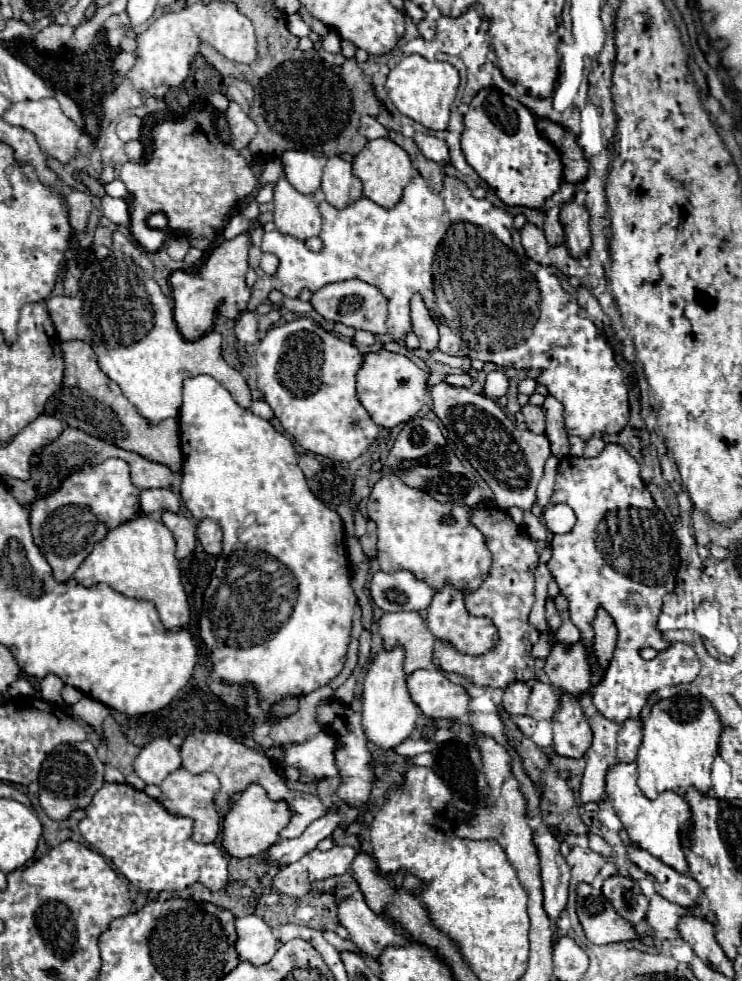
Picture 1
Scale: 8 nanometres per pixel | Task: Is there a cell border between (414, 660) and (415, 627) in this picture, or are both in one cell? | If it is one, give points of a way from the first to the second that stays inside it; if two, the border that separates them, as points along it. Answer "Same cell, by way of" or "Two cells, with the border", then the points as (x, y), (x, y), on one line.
Same cell, by way of (416, 644)

